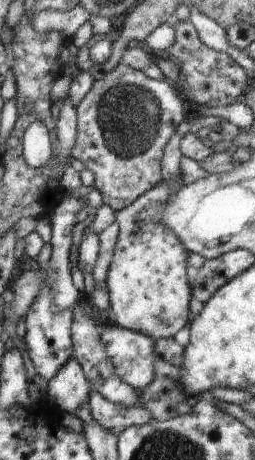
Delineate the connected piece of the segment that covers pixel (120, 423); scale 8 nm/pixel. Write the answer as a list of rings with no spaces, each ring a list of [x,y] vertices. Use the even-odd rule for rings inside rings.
[[[94,391],[89,395],[89,407],[94,421],[98,422],[104,429],[110,430],[116,437],[128,426],[141,426],[152,421],[151,414],[144,406],[138,405],[134,410],[132,407],[112,403]]]

